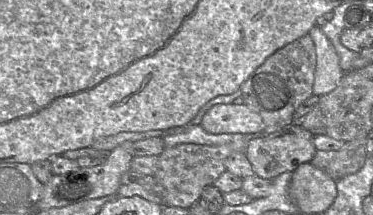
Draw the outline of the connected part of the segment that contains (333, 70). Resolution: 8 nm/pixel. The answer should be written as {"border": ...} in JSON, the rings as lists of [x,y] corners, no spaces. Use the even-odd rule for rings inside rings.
{"border":[[[318,25],[310,29],[316,49],[316,69],[313,94],[322,96],[334,90],[345,72],[340,67],[339,56],[324,32]]]}

